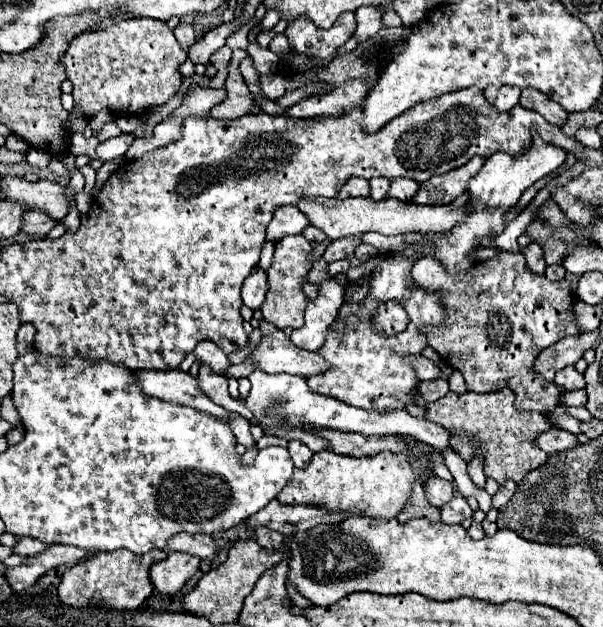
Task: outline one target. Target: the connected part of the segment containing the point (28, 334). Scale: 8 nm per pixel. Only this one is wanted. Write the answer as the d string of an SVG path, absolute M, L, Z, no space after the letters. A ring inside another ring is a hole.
M26 324L20 326L20 330L18 330L18 340L16 340L16 350L18 350L20 354L26 352L26 346L32 346L34 334L36 334L36 332L34 332L32 326L26 326Z

